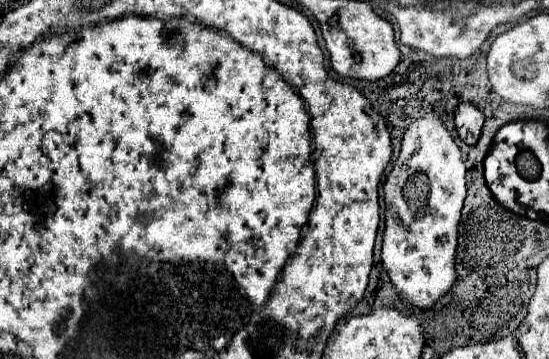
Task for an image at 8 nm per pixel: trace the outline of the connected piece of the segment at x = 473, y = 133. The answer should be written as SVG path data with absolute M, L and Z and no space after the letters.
M460 103L454 111L454 125L466 145L476 145L484 125L484 113L472 103Z

